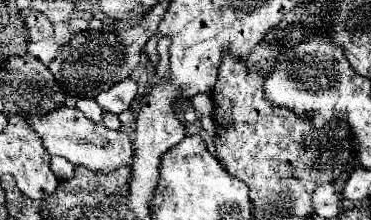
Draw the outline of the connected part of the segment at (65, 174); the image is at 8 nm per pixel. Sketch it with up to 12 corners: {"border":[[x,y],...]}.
{"border":[[52,157],[50,169],[62,181],[74,175],[74,165],[64,157]]}

